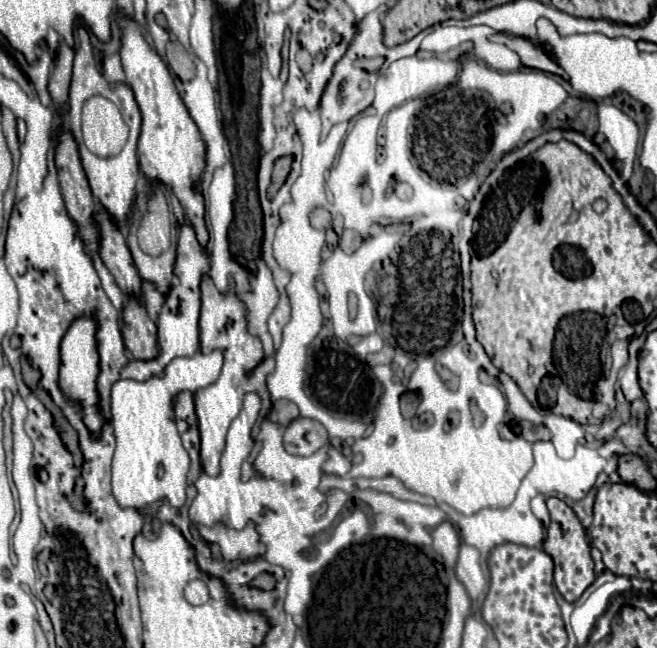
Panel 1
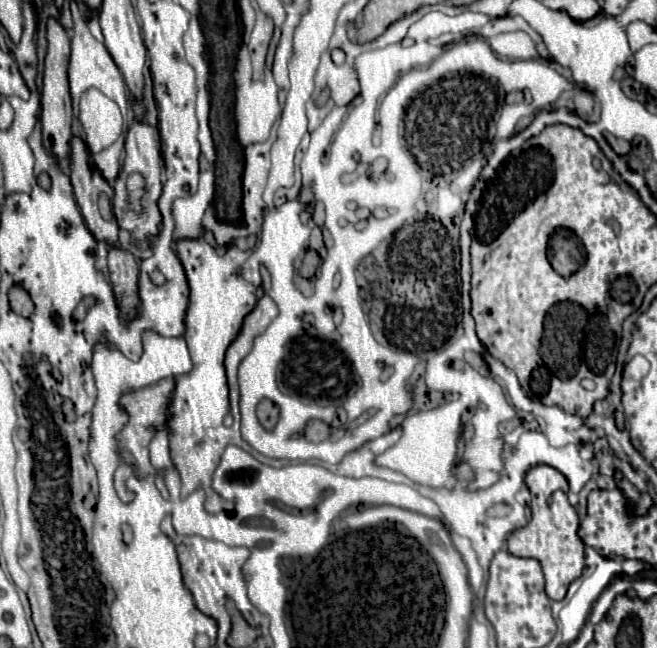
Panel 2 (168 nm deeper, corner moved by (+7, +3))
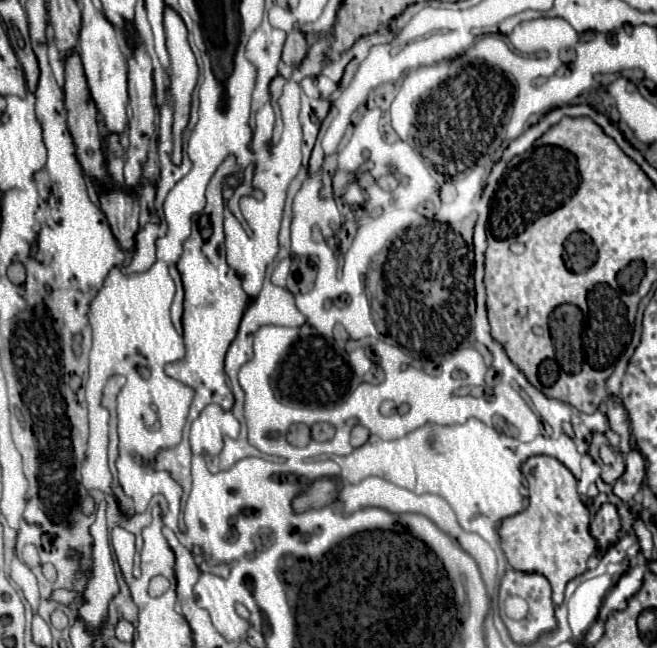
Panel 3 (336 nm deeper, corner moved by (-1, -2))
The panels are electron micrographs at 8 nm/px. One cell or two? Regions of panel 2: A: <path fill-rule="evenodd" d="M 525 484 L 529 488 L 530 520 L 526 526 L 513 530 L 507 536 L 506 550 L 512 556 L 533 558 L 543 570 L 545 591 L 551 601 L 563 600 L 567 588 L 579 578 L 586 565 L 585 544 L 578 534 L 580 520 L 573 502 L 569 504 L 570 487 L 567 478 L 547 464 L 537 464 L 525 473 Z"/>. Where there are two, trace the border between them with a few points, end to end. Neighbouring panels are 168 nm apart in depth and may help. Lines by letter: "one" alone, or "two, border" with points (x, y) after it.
A: one

